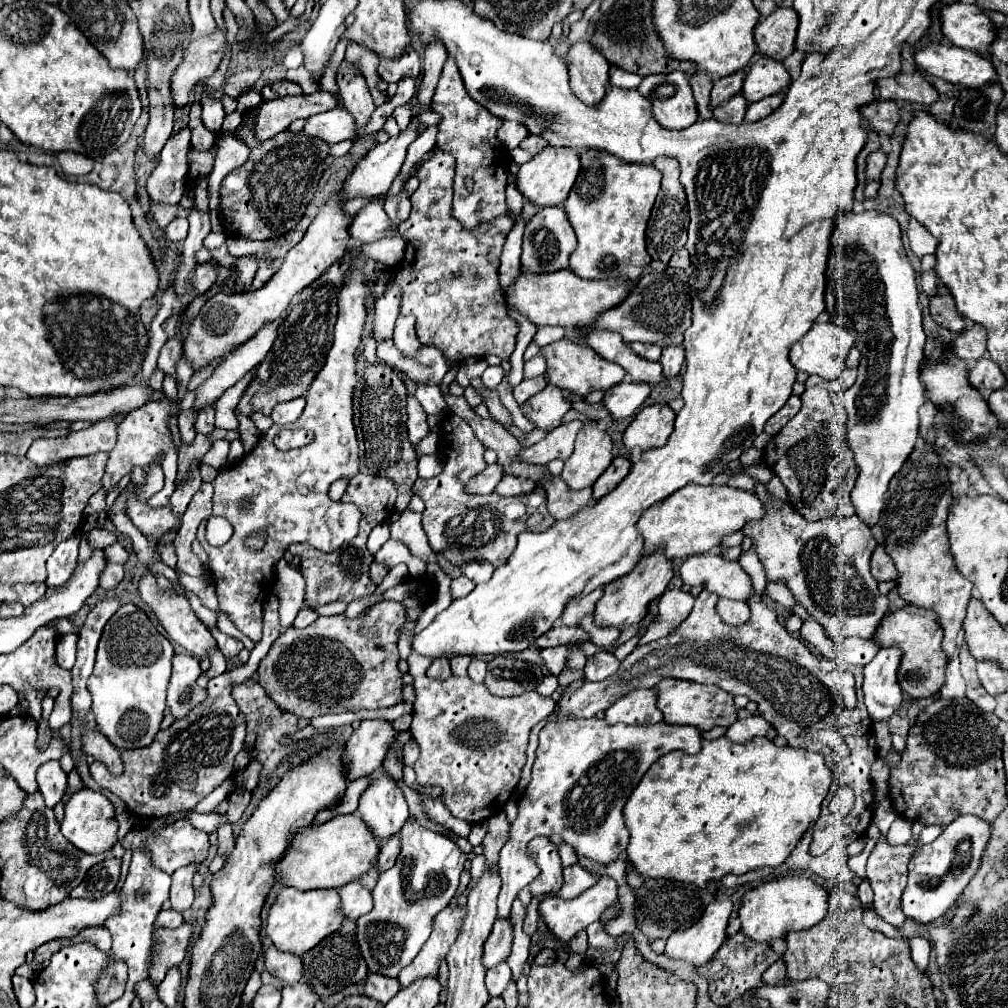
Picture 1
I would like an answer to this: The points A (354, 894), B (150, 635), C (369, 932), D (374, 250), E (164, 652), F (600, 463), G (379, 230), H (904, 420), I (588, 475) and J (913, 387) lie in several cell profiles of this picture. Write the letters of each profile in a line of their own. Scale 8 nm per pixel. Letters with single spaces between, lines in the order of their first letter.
A
B E
C
D
F I
G
H J

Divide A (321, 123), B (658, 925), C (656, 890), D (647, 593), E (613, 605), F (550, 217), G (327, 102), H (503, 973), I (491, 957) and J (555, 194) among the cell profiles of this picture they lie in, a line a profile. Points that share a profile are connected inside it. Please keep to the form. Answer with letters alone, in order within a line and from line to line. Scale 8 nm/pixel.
A
B C
D E
F
G
H
I
J

